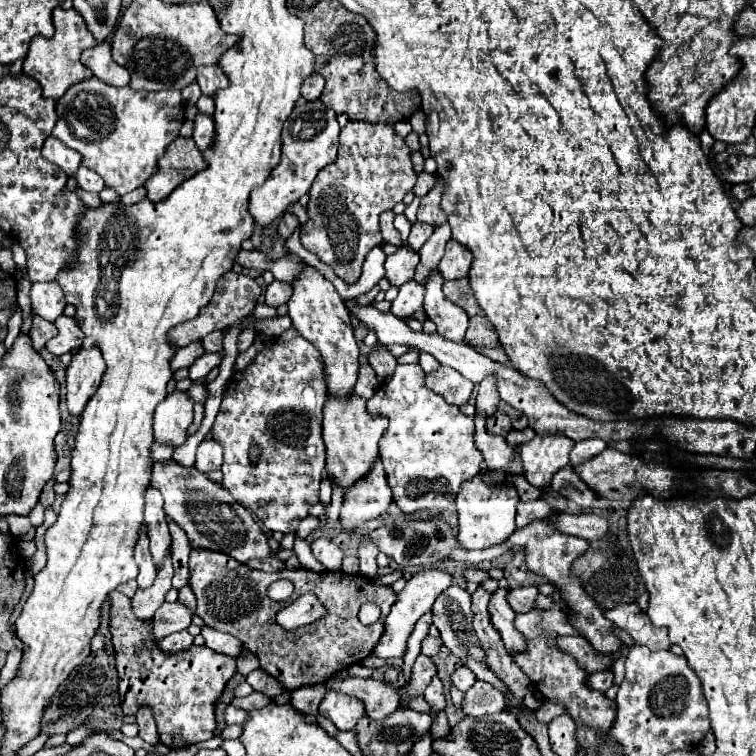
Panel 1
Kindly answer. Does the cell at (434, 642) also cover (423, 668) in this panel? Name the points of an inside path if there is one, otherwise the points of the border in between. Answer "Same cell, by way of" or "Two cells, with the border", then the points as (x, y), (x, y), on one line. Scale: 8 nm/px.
Two cells, with the border (421, 654), (433, 658)

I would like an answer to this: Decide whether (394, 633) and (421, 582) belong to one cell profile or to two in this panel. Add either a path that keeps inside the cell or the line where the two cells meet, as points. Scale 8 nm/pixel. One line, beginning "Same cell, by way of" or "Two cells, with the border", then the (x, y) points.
Same cell, by way of (406, 610)

